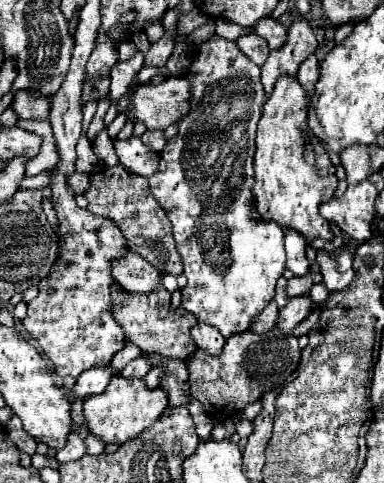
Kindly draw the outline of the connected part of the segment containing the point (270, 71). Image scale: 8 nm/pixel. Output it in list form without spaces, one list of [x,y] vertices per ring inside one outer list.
[[[304,18],[294,20],[294,24],[288,28],[288,40],[282,48],[270,52],[266,64],[262,66],[262,86],[266,92],[266,100],[270,98],[274,84],[282,76],[296,76],[298,64],[306,60],[310,54],[314,54],[318,42],[310,28],[310,24]]]

